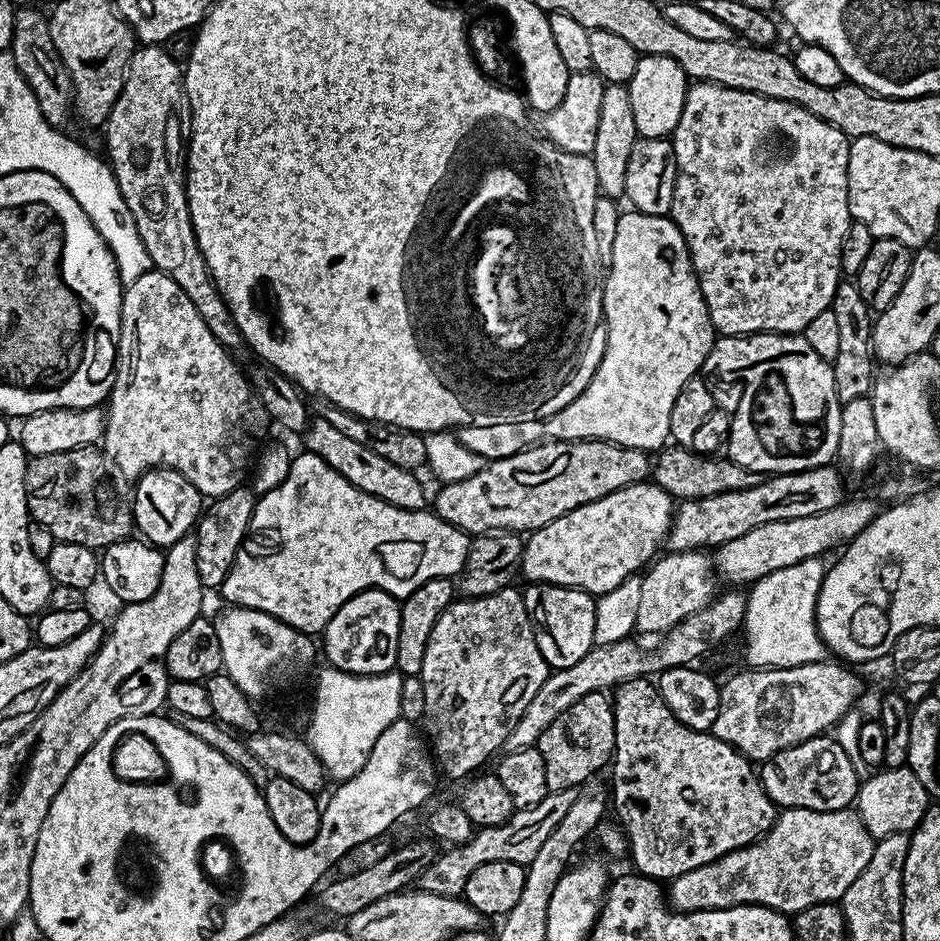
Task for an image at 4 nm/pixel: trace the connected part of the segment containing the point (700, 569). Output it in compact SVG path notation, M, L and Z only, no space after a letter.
M692 549L665 554L652 562L645 571L646 576L640 580L642 593L635 629L642 634L668 632L685 618L704 609L716 596L714 562L707 553Z

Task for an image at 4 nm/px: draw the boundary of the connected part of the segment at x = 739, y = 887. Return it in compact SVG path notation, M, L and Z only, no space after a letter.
M791 806L785 809L777 815L772 829L756 843L734 850L706 866L698 866L698 870L690 870L671 881L666 892L671 907L677 912L701 912L733 908L739 904L761 904L785 914L795 914L806 910L806 906L839 901L846 894L850 882L866 870L866 862L870 862L870 854L874 854L876 849L876 840L868 832L859 811L843 808L819 812Z

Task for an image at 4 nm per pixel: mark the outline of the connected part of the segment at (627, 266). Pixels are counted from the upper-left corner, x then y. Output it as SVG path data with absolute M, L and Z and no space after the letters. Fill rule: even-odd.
M621 211L618 231L614 233L612 263L607 265L604 277L604 323L608 327L605 353L590 384L578 398L547 420L461 428L458 438L462 446L474 450L484 462L522 452L531 444L541 443L545 437L549 440L608 440L622 448L663 449L670 440L670 410L674 410L674 398L678 398L678 390L686 386L688 379L703 369L704 360L718 339L688 257L686 242L668 216Z

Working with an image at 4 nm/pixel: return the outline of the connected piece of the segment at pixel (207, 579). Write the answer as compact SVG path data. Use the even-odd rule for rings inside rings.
M241 486L230 490L230 494L215 497L212 504L203 509L202 515L194 529L196 537L196 561L198 562L198 578L205 589L216 590L230 574L234 558L238 554L240 544L248 535L248 523L256 508L257 497L251 487Z

